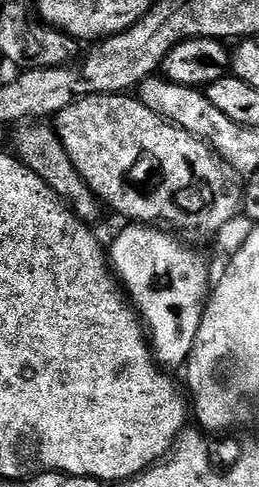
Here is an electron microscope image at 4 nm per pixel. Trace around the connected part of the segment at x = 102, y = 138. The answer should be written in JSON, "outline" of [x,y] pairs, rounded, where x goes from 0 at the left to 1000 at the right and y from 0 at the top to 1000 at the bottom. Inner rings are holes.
{"outline":[[[340,191],[328,199],[301,199],[216,232],[208,267],[270,322],[270,333],[355,388],[359,400],[467,448],[483,448],[494,437],[525,437],[525,456],[656,458],[680,474],[730,470],[741,478],[819,483],[834,478],[822,462],[865,470],[849,446],[931,435],[931,398],[923,405],[896,390],[896,380],[880,374],[884,349],[849,316],[703,261],[668,257],[660,248],[579,228],[579,220],[564,220],[521,197],[475,191]],[[695,421],[757,421],[757,429],[726,429],[710,437]]]}

